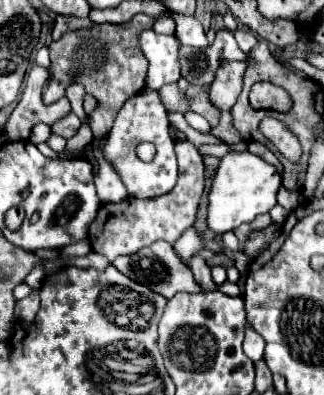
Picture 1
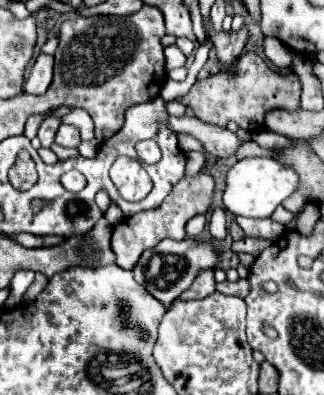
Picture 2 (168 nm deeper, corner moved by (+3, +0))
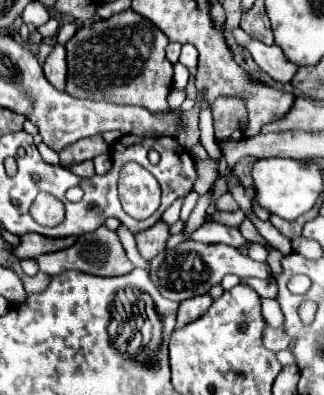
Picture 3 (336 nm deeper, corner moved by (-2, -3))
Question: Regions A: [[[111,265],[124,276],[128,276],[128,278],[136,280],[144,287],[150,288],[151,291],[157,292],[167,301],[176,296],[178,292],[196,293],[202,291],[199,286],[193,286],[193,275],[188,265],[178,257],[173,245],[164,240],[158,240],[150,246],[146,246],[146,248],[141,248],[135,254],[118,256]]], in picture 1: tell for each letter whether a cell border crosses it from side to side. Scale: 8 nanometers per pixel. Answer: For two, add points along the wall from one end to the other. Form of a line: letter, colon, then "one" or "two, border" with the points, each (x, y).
A: one

